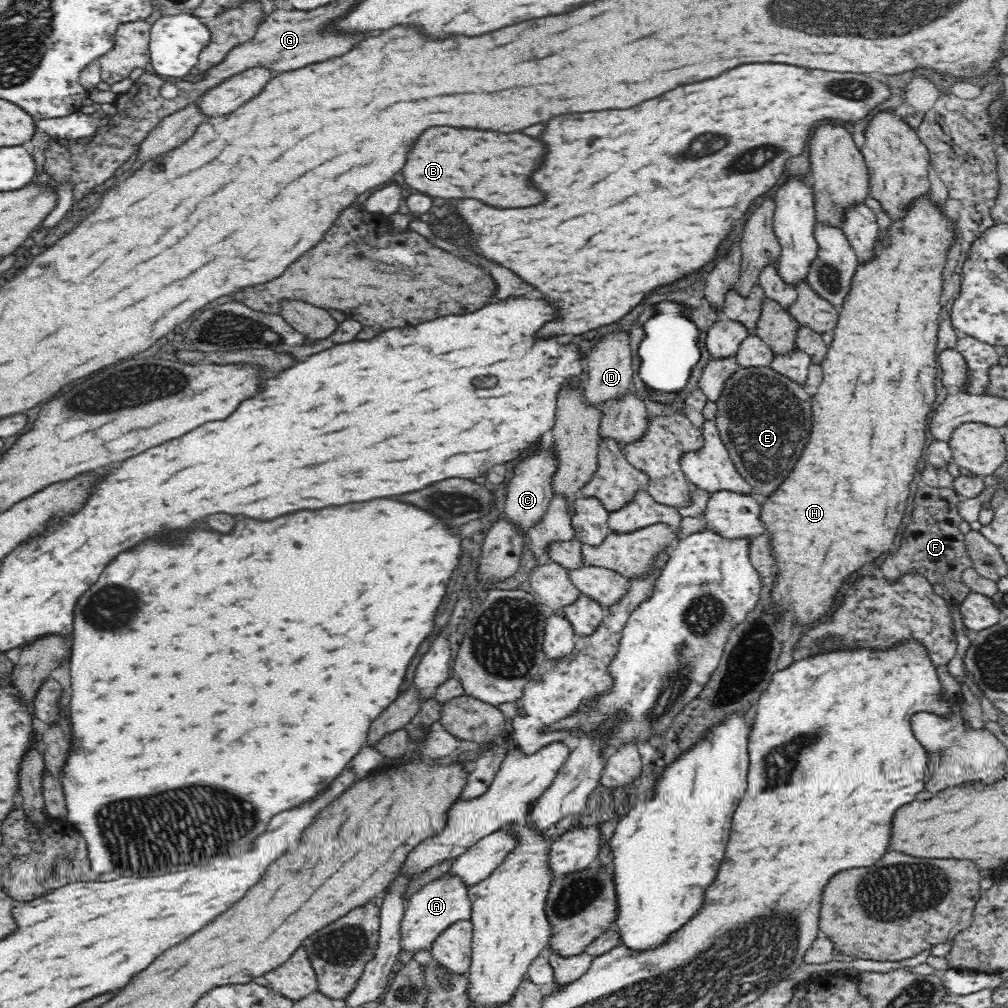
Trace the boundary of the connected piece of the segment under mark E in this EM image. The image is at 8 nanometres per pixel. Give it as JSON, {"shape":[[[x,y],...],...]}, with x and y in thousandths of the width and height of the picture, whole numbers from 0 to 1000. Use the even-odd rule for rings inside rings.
{"shape":[[[733,363],[710,402],[708,419],[729,463],[746,483],[747,490],[761,494],[778,480],[802,440],[807,419],[806,388],[765,364]]]}

